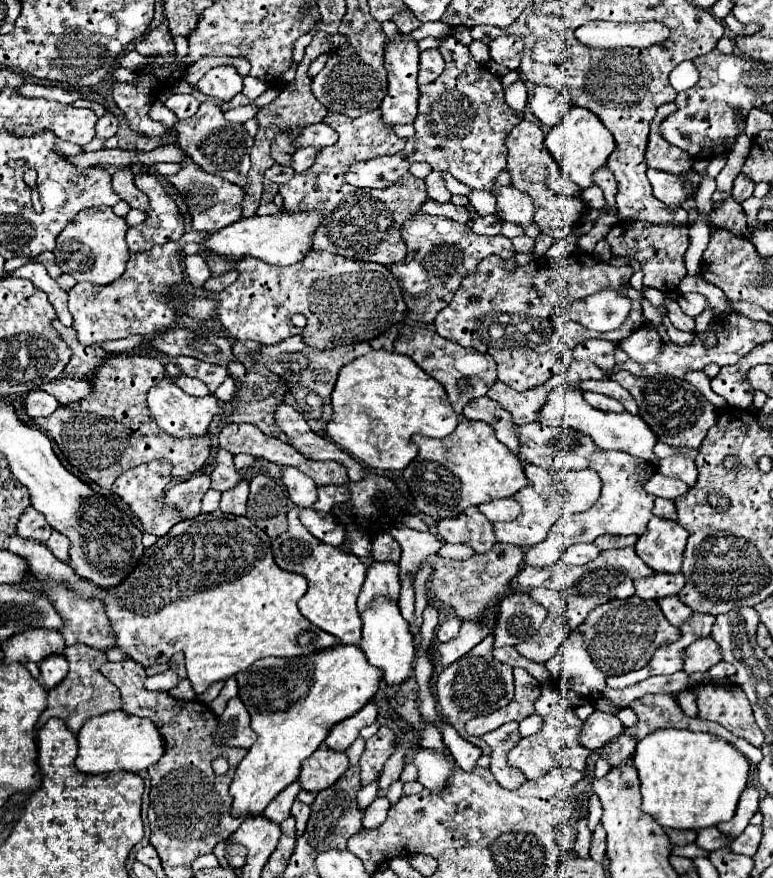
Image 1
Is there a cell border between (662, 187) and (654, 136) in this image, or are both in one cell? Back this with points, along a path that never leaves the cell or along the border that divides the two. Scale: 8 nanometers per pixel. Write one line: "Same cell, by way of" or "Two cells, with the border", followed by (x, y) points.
Two cells, with the border (648, 169), (651, 168), (653, 170), (660, 170), (684, 178), (684, 181), (686, 182), (689, 181), (690, 173), (692, 173), (692, 171)

